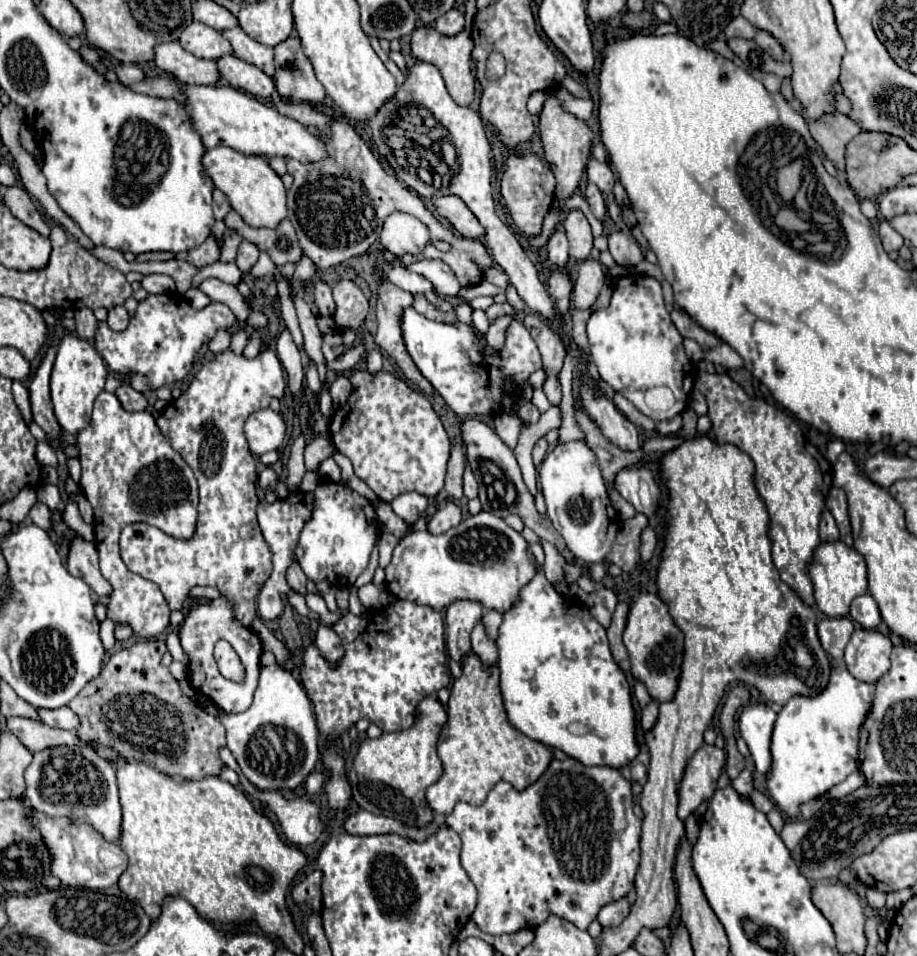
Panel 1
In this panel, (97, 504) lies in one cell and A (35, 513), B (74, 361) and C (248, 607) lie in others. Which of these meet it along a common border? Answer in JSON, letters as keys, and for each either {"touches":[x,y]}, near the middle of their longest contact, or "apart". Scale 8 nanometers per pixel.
{"A":"apart","B":{"touches":[91,414]},"C":{"touches":[158,527]}}

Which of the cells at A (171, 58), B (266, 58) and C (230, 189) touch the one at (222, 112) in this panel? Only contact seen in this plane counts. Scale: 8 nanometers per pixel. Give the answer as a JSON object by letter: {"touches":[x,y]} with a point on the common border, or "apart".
{"A":{"touches":[199,84]},"B":"apart","C":{"touches":[239,151]}}

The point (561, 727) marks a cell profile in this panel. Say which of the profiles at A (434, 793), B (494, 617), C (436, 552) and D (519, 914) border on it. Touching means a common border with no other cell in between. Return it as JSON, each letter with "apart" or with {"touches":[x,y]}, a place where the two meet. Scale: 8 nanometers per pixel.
{"A":{"touches":[508,716]},"B":{"touches":[500,625]},"C":{"touches":[521,589]},"D":{"touches":[593,765]}}

